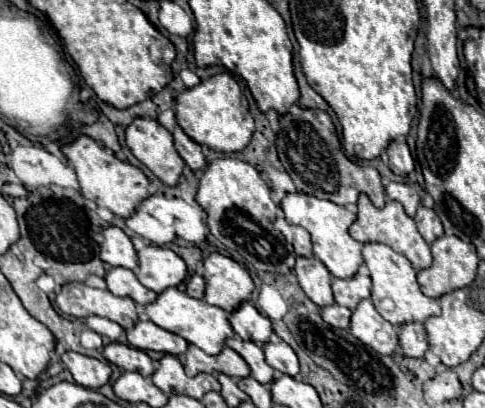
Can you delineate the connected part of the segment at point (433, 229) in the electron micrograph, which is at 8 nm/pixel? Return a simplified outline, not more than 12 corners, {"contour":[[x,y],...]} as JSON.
{"contour":[[418,208],[414,222],[422,238],[432,244],[444,236],[438,214]]}

